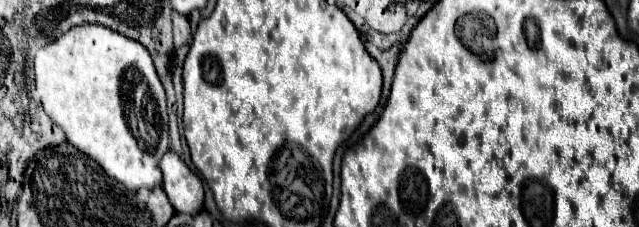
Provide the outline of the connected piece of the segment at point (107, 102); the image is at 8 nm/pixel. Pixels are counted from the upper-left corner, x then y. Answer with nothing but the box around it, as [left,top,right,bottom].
[34,23,170,189]

